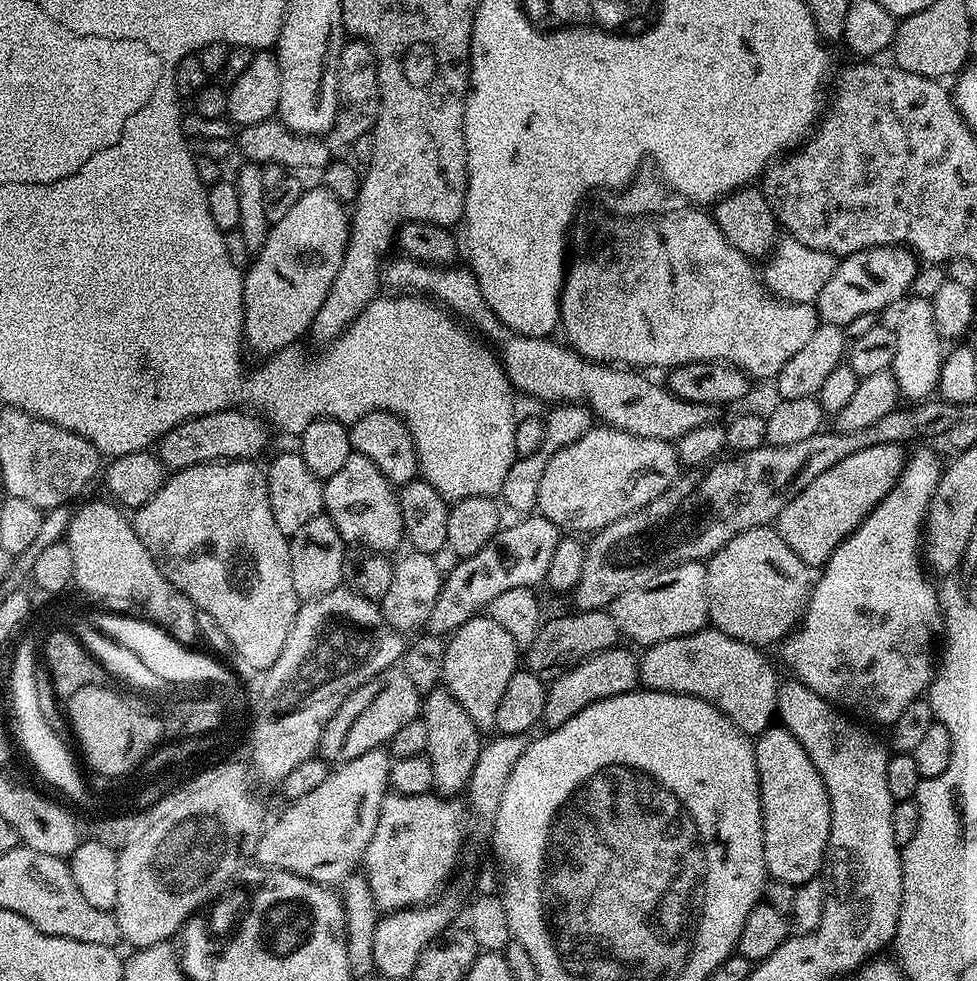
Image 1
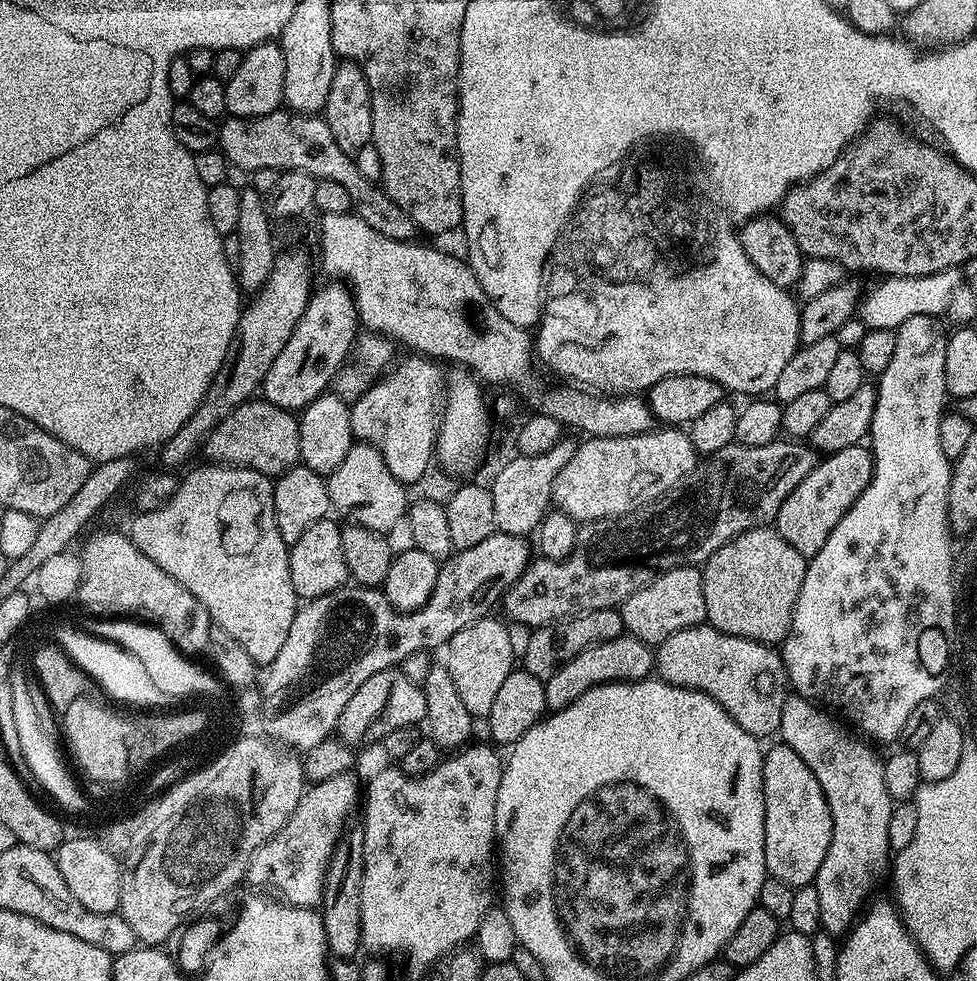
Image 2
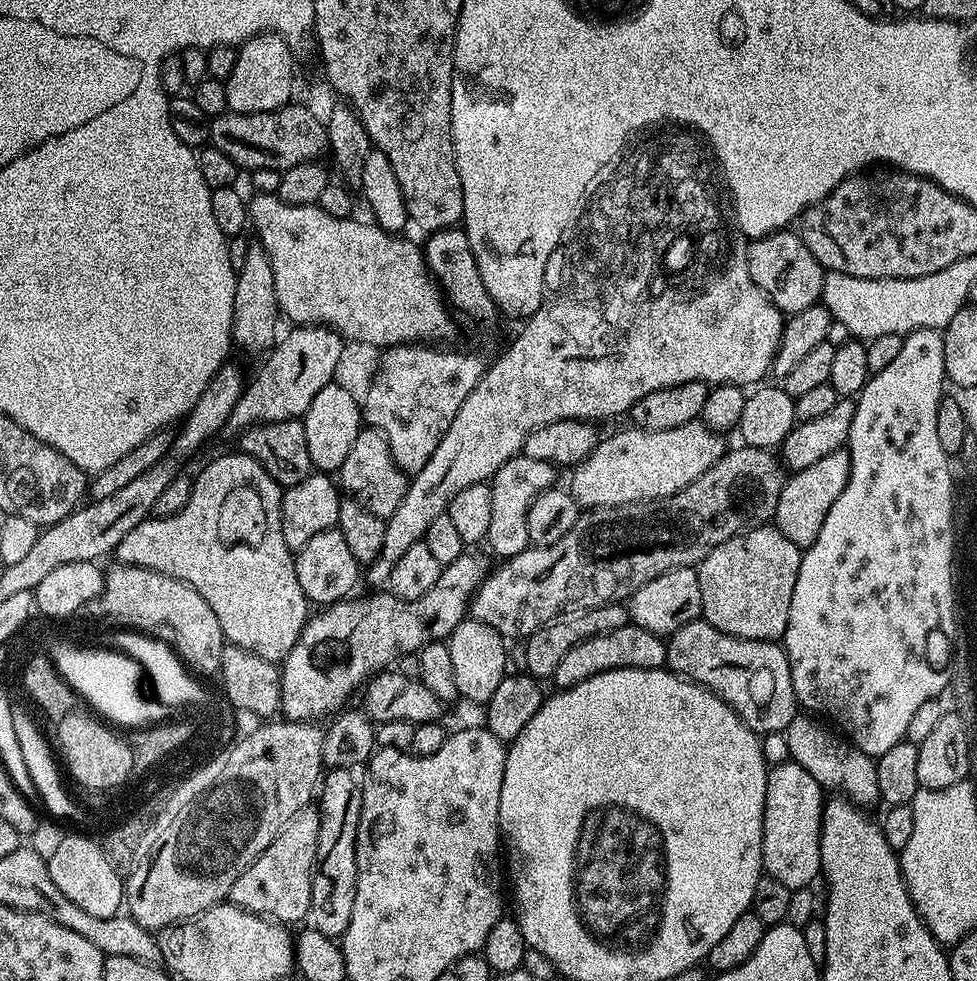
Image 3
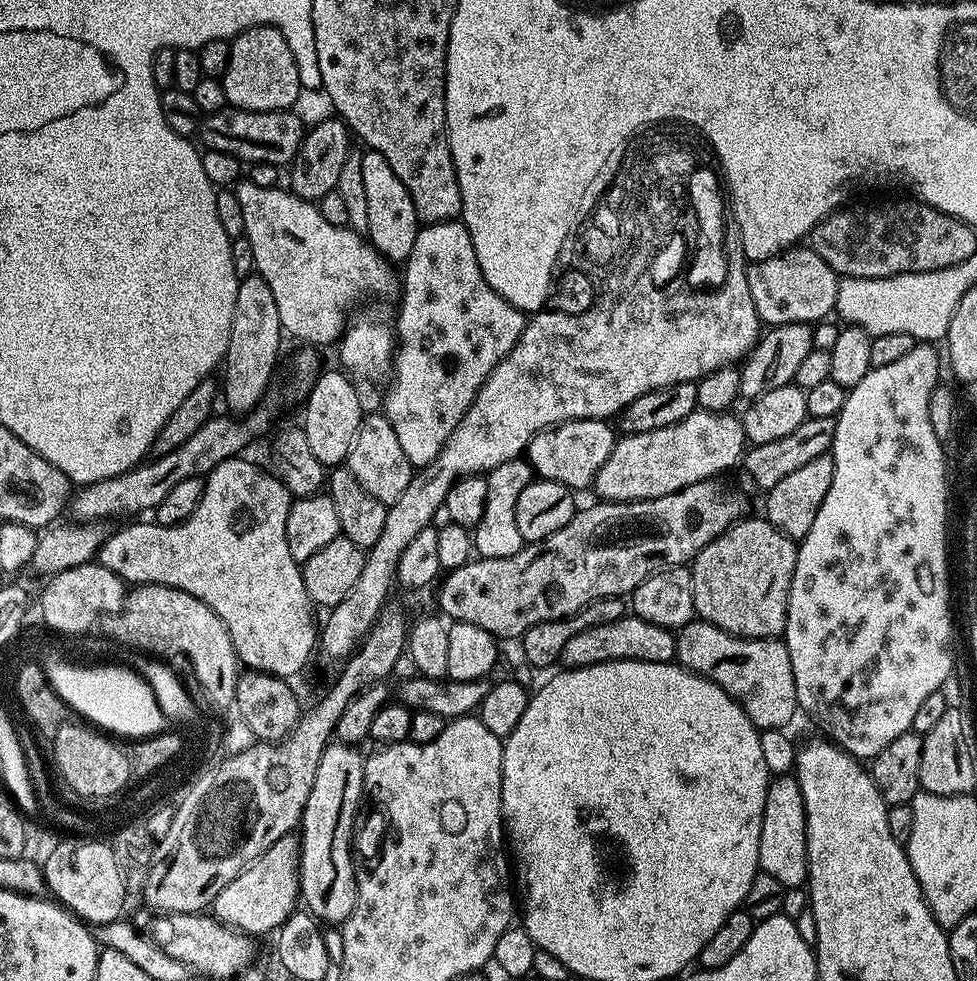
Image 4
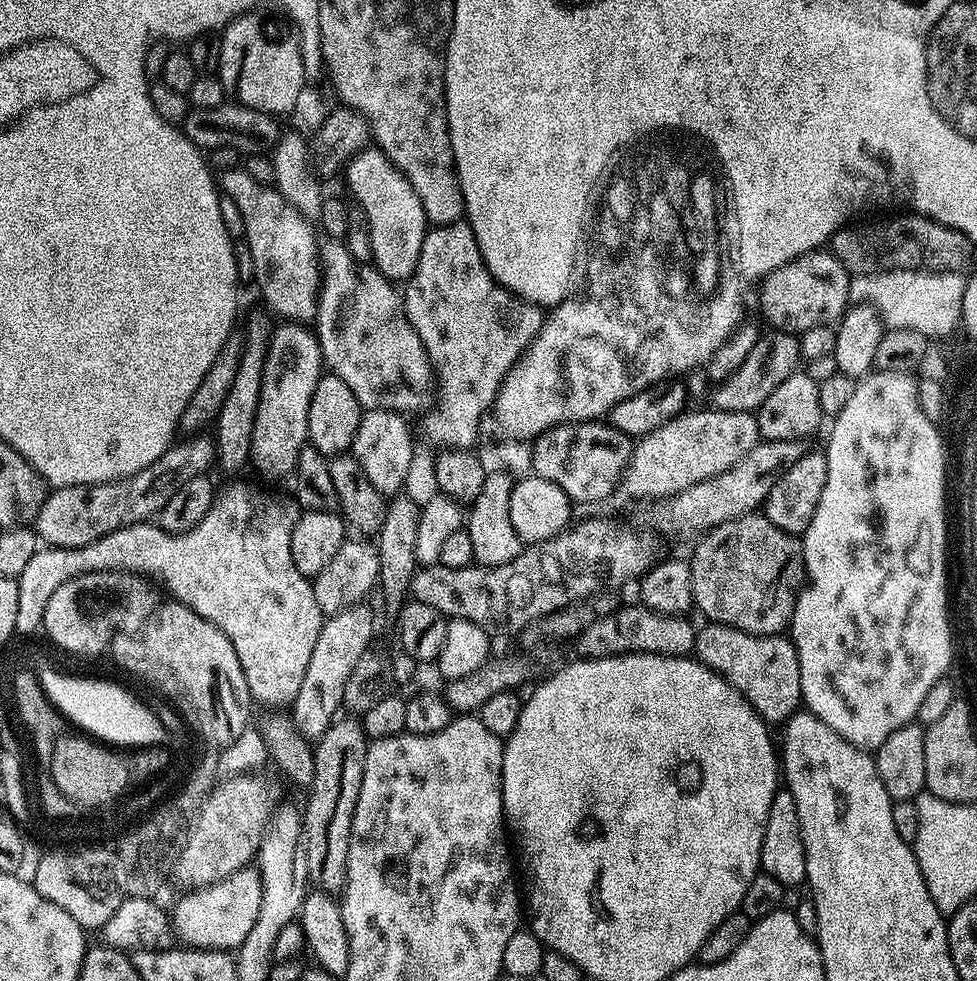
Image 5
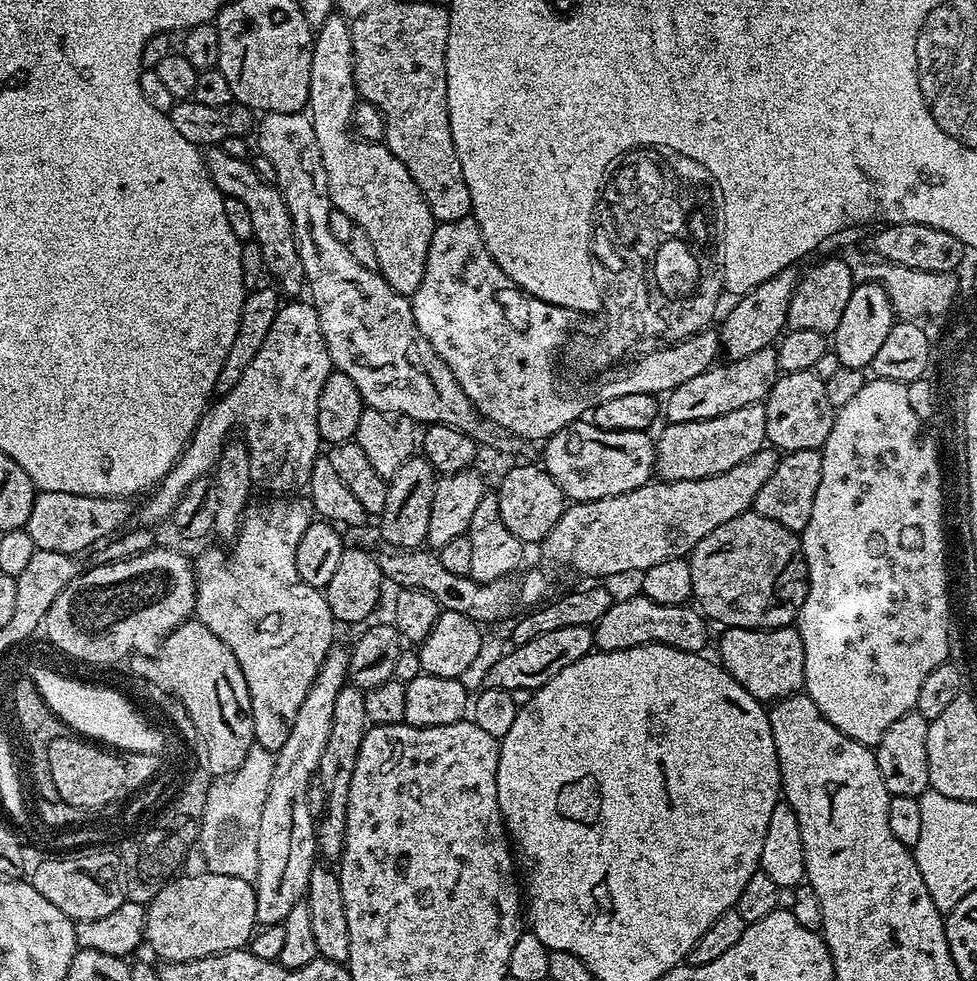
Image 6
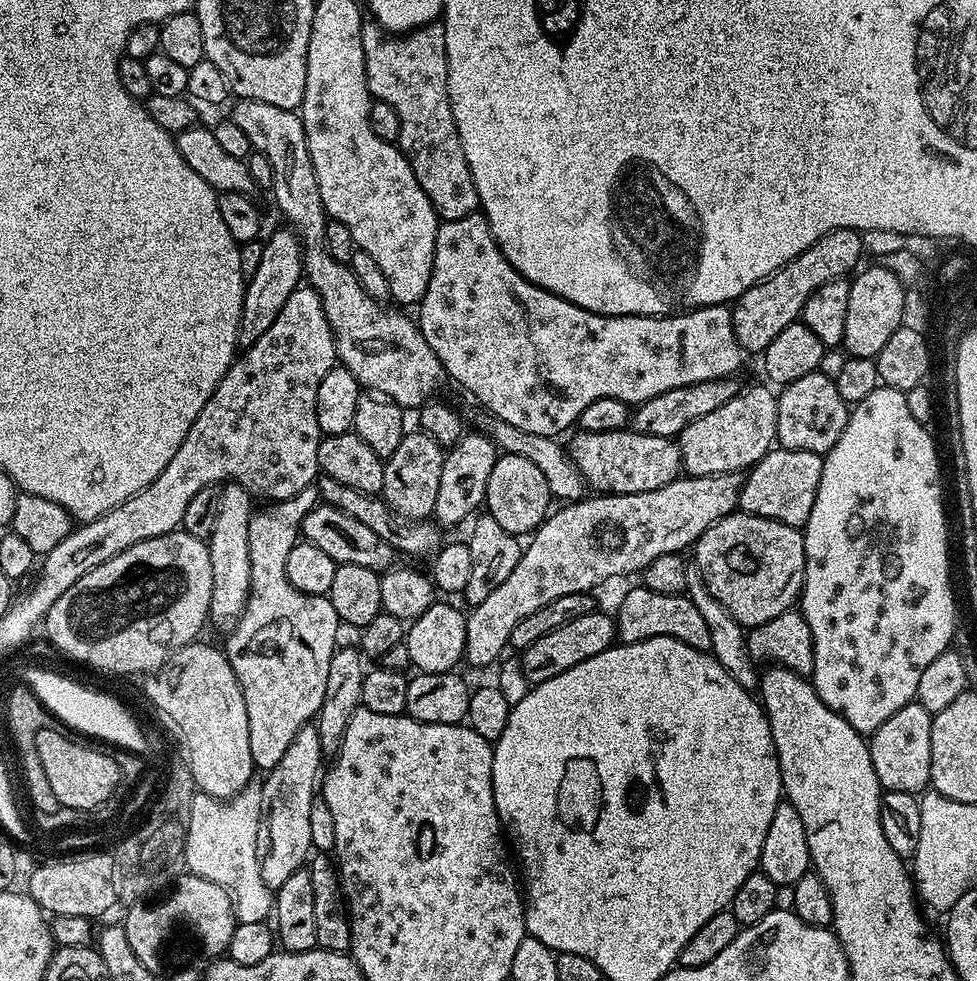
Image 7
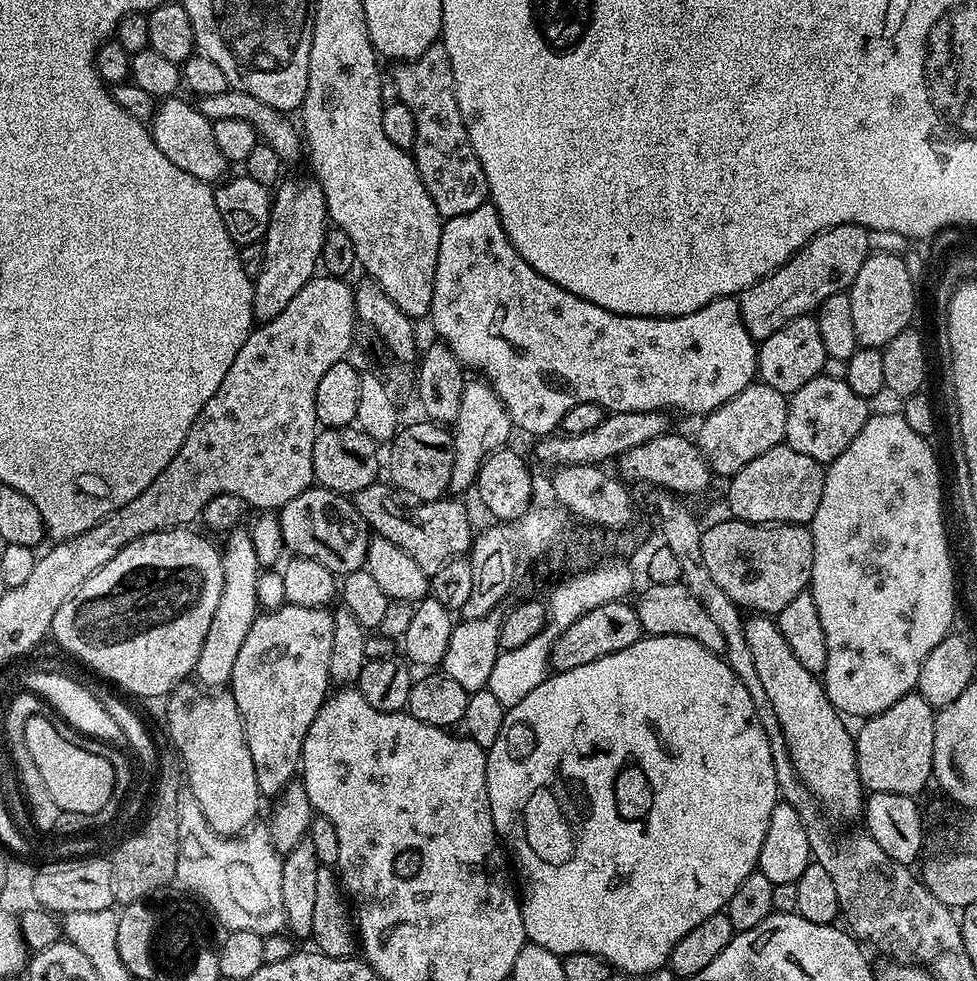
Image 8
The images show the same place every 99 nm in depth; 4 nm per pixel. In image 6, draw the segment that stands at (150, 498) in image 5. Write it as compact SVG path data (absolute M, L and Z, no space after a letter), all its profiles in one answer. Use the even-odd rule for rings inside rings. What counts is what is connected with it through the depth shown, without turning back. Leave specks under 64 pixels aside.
M37 491L34 498L34 506L30 509L26 530L30 538L34 538L34 546L42 550L54 550L58 554L76 556L81 554L91 544L105 541L114 533L117 533L128 520L128 515L133 515L134 508L131 508L127 499L119 496L83 496L82 494L62 494L61 492Z

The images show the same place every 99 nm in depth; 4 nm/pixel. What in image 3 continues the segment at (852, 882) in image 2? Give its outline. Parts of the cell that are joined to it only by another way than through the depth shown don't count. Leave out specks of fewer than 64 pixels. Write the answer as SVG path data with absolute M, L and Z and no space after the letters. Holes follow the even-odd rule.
M797 714L786 730L788 752L795 763L801 764L809 774L820 783L821 789L833 788L833 793L843 794L853 804L869 806L880 800L876 760L862 750L858 750L847 739L839 735L831 736L823 723L817 722L811 715Z

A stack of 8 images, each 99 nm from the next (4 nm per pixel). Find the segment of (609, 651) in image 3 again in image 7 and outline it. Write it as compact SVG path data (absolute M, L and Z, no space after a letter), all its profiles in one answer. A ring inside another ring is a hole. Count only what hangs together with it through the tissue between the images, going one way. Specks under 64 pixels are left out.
M637 586L621 598L620 609L614 612L614 619L619 643L633 644L650 638L673 636L678 642L686 642L686 646L694 646L694 650L711 653L710 629L706 627L698 606L694 606L687 595L658 594L649 588Z

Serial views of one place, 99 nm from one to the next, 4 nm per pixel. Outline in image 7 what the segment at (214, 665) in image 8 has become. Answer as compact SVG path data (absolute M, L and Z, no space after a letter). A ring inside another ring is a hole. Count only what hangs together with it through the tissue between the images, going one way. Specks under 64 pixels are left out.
M225 483L220 488L218 519L214 522L214 534L206 541L210 554L210 610L211 627L231 630L240 621L240 615L250 594L250 518L254 511L254 497L241 484Z

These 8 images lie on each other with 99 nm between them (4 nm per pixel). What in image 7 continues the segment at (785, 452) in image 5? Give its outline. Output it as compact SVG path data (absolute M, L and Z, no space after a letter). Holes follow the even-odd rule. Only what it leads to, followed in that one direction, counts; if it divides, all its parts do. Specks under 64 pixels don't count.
M739 472L714 474L713 476L681 475L680 479L662 486L658 490L639 492L638 494L592 494L583 500L574 500L557 507L548 519L540 523L540 527L531 533L530 539L523 545L520 561L514 570L510 570L510 578L498 586L498 590L482 602L475 605L467 613L466 650L464 660L476 668L484 668L492 664L504 648L509 647L508 639L514 626L526 618L526 614L534 614L534 610L542 610L546 602L554 602L554 598L562 598L562 594L591 593L595 584L604 584L615 576L628 576L631 572L643 573L654 558L662 558L662 554L683 553L684 548L691 549L696 539L714 522L726 518L737 511L740 502L740 485L742 476Z

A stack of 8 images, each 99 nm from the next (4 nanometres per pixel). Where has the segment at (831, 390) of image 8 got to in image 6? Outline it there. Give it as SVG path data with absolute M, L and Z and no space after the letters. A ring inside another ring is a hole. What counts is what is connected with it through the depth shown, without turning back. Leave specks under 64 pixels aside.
M814 371L785 372L777 376L763 406L766 410L766 441L784 454L823 449L826 438L830 438L830 430L834 430L838 411L830 406L824 380Z

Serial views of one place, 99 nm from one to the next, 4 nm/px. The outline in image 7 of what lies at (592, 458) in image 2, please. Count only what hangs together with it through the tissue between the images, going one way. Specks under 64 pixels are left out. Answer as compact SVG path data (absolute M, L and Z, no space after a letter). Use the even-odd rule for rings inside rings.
M771 387L748 388L711 414L694 418L678 437L680 463L690 476L713 476L727 472L743 473L772 451L778 426L777 393Z

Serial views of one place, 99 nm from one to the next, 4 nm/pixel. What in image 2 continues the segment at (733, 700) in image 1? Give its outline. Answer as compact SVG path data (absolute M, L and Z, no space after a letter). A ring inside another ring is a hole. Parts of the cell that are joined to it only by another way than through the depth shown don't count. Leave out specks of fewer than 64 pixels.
M705 622L686 630L678 630L678 634L670 634L670 638L663 640L654 652L654 672L667 684L692 688L695 692L714 698L714 702L718 702L718 706L722 706L722 710L726 710L726 714L730 714L730 718L734 718L734 722L738 722L738 726L742 726L742 730L751 736L775 737L779 733L782 706L790 695L790 685L788 675L784 673L784 657L775 647L719 632Z

